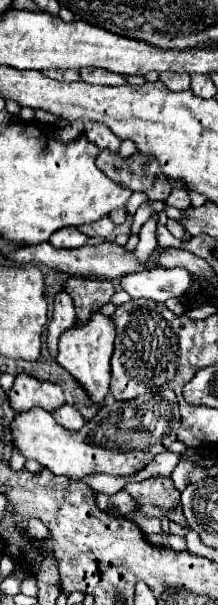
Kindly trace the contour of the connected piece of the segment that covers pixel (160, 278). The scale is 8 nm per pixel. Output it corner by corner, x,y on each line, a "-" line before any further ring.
147,268
121,278
121,288
131,298
147,298
165,302
167,298
181,298
189,290
193,278
183,268

